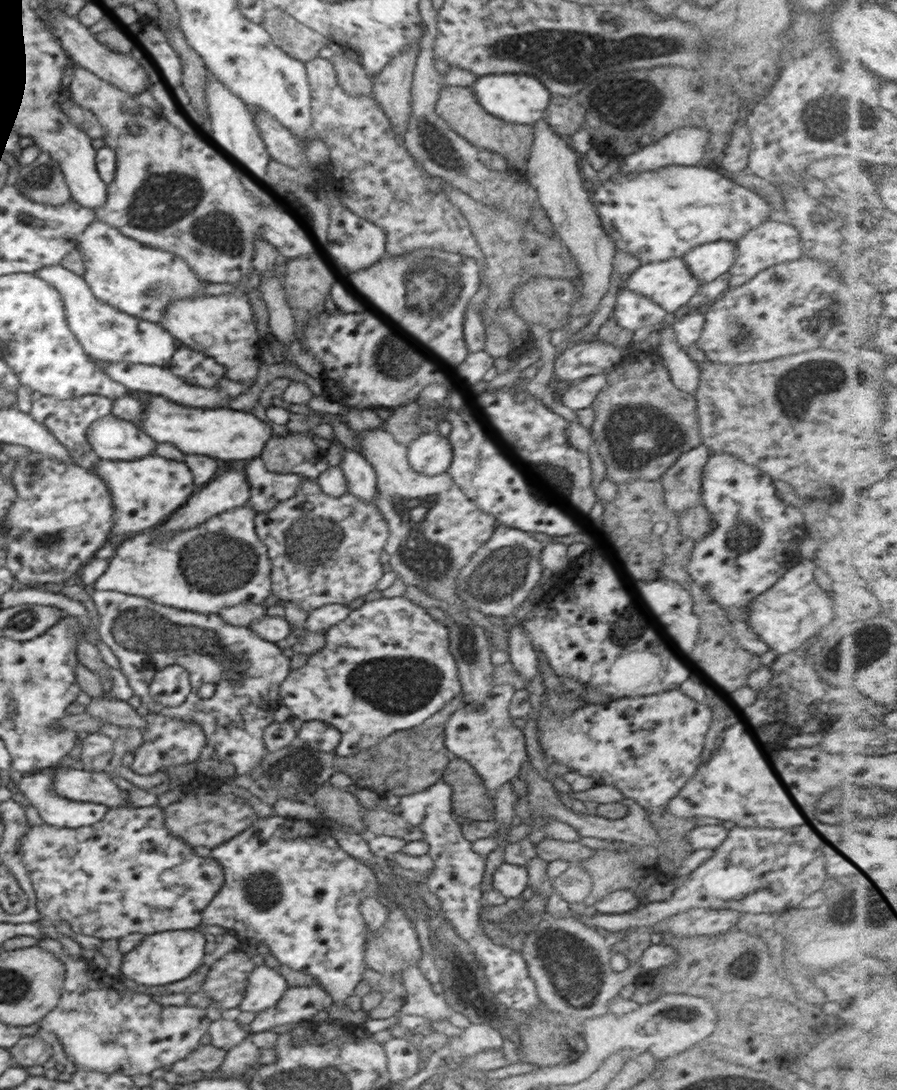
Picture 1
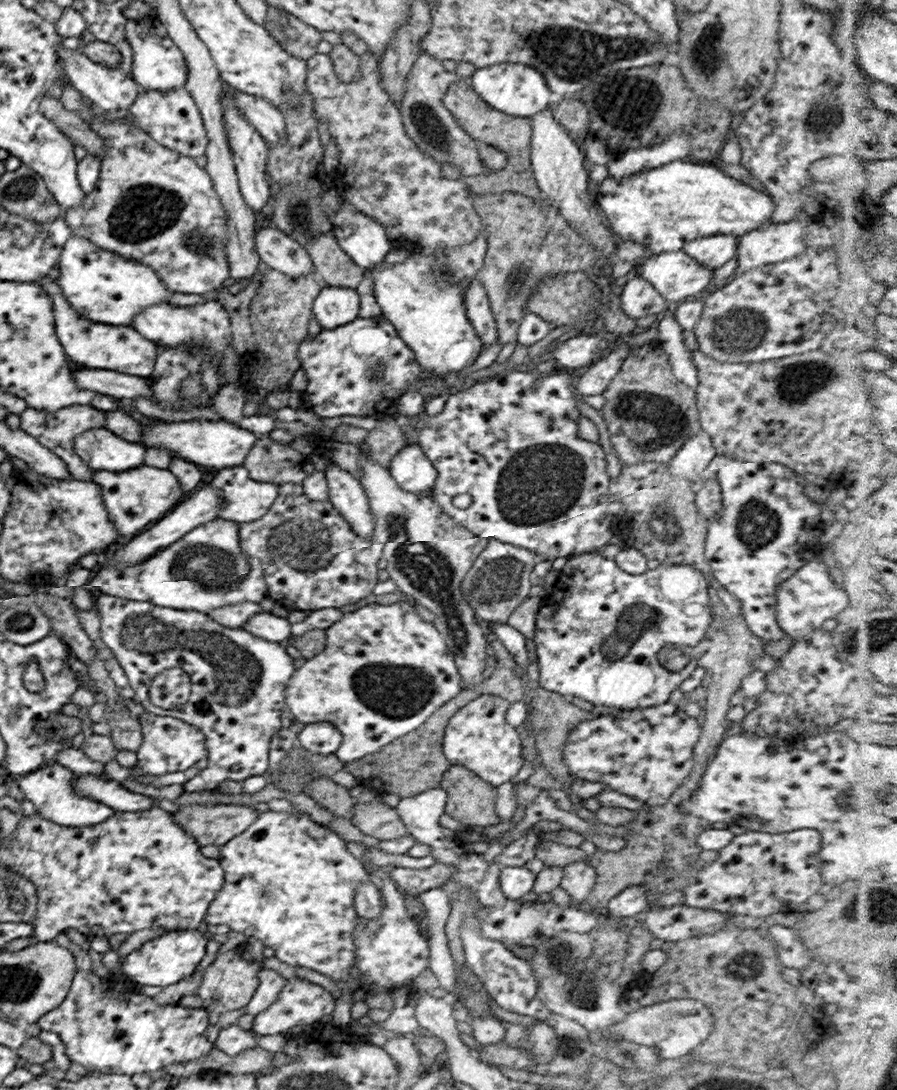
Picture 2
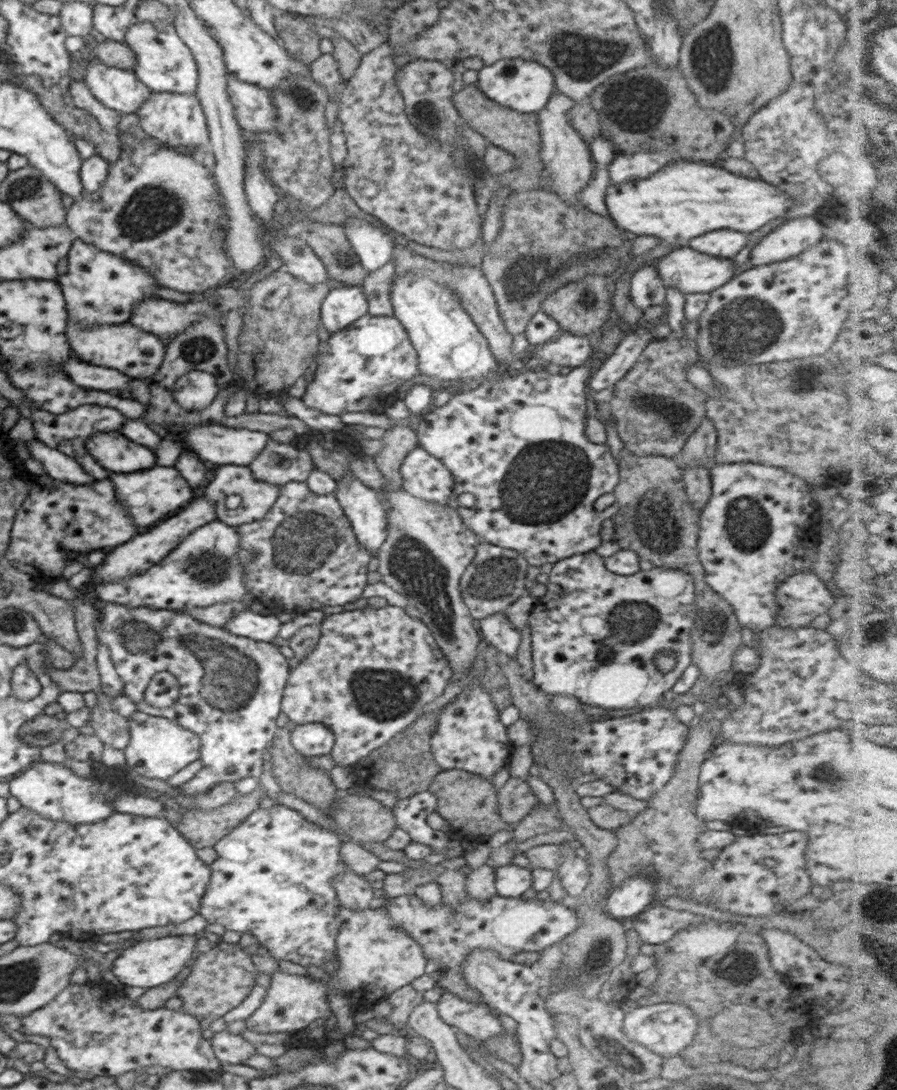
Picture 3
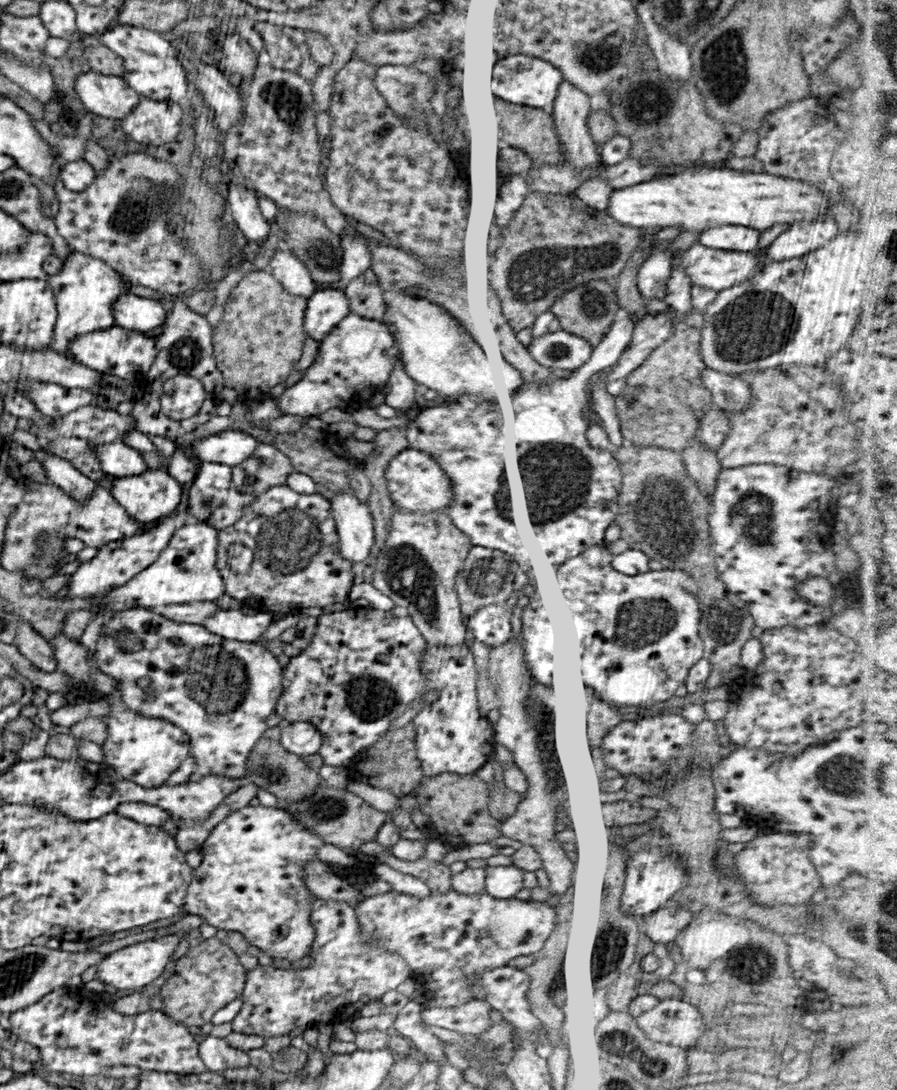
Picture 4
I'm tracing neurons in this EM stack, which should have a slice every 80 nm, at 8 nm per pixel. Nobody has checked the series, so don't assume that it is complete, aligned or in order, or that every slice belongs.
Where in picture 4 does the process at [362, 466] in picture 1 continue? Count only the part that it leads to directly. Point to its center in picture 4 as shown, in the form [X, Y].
[353, 519]

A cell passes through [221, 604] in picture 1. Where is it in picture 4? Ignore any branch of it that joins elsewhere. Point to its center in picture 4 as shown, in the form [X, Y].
[186, 572]

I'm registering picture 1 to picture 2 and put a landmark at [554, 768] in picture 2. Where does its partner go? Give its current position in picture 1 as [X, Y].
[555, 762]

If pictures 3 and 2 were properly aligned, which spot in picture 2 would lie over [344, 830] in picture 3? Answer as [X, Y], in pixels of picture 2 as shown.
[351, 829]

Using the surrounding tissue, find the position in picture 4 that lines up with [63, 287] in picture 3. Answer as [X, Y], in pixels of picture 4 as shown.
[53, 288]

